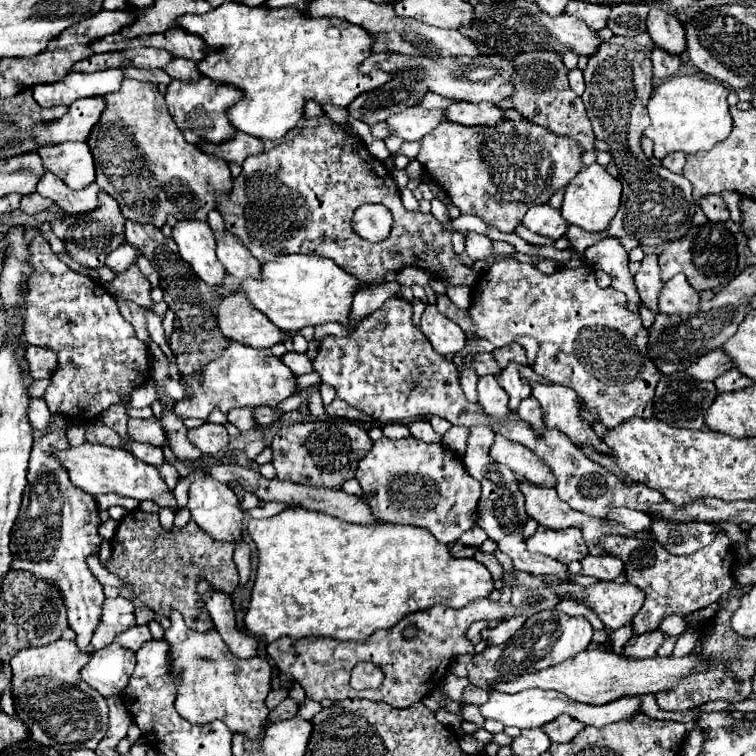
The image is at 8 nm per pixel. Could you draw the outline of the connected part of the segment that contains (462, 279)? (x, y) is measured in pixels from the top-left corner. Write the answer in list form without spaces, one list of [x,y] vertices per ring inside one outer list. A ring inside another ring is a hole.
[[[327,116],[319,120],[307,120],[303,130],[293,140],[281,142],[275,148],[265,150],[257,156],[249,156],[243,162],[243,174],[233,180],[231,192],[221,194],[217,198],[217,210],[225,218],[225,228],[231,234],[235,234],[261,264],[273,260],[279,254],[319,254],[331,258],[339,268],[359,278],[361,282],[373,282],[373,280],[383,282],[387,270],[401,270],[405,266],[421,266],[425,270],[447,268],[447,272],[451,272],[453,284],[473,286],[477,280],[477,272],[463,266],[455,256],[455,252],[451,250],[451,232],[445,230],[433,218],[433,214],[405,210],[399,198],[399,188],[391,172],[385,168],[385,164],[375,156],[371,158],[361,140],[351,138],[347,132],[343,132],[341,126],[331,122]],[[361,204],[383,204],[391,210],[393,228],[389,238],[371,244],[353,232],[351,228],[353,210],[359,208]]]

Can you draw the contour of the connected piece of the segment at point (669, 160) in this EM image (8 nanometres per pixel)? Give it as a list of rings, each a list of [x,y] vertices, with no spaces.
[[[673,152],[673,154],[669,154],[661,160],[661,166],[669,168],[671,172],[679,172],[679,174],[683,170],[683,164],[685,164],[685,154],[683,152]]]

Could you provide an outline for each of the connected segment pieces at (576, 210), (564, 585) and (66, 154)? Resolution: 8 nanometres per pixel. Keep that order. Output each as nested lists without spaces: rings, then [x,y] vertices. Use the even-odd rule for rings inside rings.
[[[591,164],[591,166],[581,168],[581,172],[565,186],[561,216],[569,224],[575,224],[587,232],[601,232],[607,228],[611,218],[619,210],[619,200],[621,200],[621,182],[617,178],[613,178],[605,170],[605,166]]]
[[[547,576],[543,580],[543,584],[557,594],[559,600],[579,600],[583,602],[591,612],[595,612],[601,622],[605,624],[607,630],[617,630],[625,624],[629,624],[633,620],[633,616],[639,612],[641,604],[643,604],[643,592],[639,592],[639,588],[635,588],[633,584],[617,584],[617,582],[597,582],[593,586],[581,586],[581,584],[571,584],[565,580],[559,580],[555,576]]]
[[[63,142],[37,150],[47,170],[61,178],[69,188],[81,190],[95,180],[93,156],[85,142]]]

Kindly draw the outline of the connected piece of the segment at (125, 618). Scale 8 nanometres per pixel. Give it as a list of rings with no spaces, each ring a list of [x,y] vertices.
[[[105,598],[103,602],[103,612],[99,626],[91,638],[91,646],[95,650],[107,646],[113,642],[113,638],[119,632],[125,632],[127,628],[135,626],[135,608],[131,600],[125,598]]]

